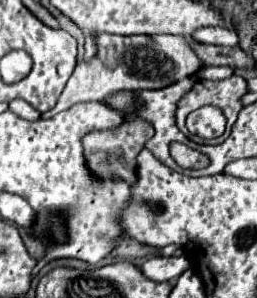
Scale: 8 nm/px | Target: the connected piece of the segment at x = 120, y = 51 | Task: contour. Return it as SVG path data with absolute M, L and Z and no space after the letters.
M204 28L196 30L192 34L194 38L178 38L178 36L132 36L132 38L120 38L108 32L96 34L96 56L89 61L82 60L77 63L62 96L58 98L58 104L44 112L42 118L52 118L62 110L68 110L74 104L80 102L92 102L92 100L104 100L106 96L120 92L120 90L160 90L166 88L182 78L188 78L196 74L202 68L202 60L196 56L192 44L194 40L202 44L238 44L240 38L236 32L228 30L216 30L216 28Z

